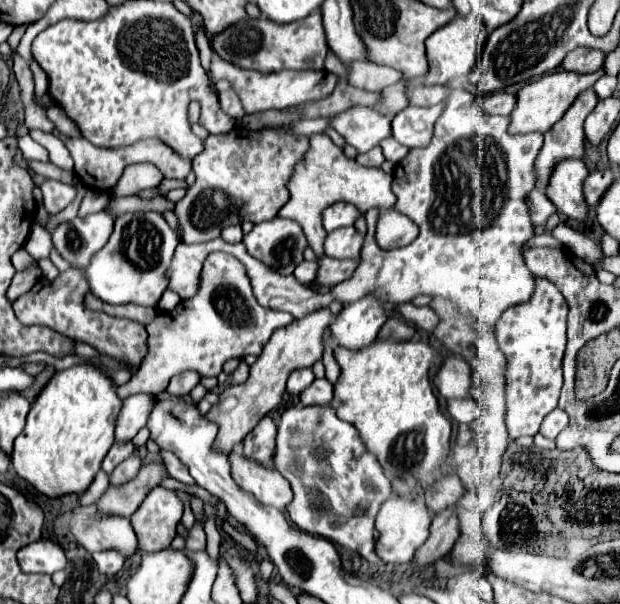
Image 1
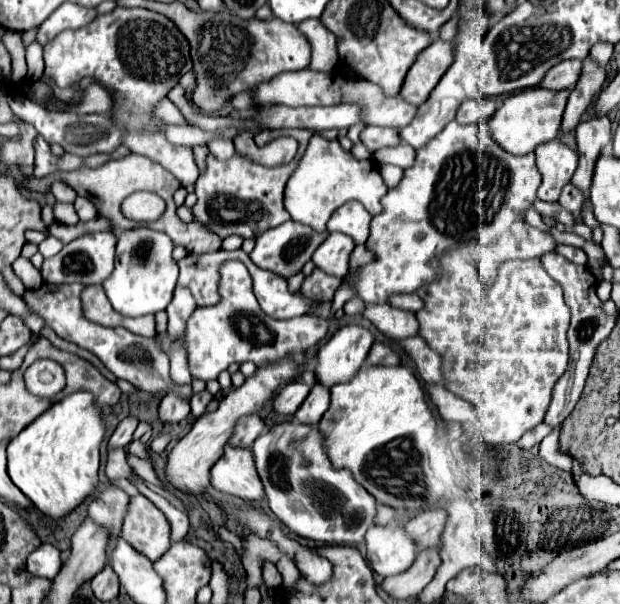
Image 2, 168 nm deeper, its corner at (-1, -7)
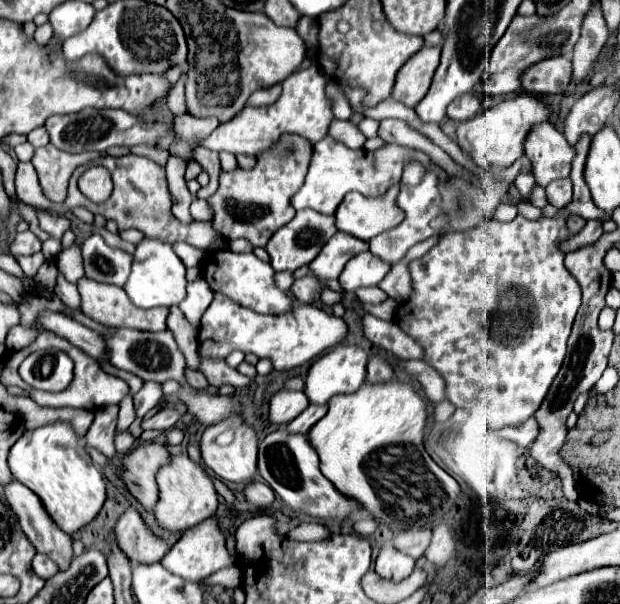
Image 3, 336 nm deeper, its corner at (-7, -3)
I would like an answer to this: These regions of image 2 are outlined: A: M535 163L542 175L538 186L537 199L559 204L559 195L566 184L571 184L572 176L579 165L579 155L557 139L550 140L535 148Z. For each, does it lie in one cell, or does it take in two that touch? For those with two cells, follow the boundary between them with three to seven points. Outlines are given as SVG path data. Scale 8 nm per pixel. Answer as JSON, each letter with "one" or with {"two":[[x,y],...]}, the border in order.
{"A":"one"}

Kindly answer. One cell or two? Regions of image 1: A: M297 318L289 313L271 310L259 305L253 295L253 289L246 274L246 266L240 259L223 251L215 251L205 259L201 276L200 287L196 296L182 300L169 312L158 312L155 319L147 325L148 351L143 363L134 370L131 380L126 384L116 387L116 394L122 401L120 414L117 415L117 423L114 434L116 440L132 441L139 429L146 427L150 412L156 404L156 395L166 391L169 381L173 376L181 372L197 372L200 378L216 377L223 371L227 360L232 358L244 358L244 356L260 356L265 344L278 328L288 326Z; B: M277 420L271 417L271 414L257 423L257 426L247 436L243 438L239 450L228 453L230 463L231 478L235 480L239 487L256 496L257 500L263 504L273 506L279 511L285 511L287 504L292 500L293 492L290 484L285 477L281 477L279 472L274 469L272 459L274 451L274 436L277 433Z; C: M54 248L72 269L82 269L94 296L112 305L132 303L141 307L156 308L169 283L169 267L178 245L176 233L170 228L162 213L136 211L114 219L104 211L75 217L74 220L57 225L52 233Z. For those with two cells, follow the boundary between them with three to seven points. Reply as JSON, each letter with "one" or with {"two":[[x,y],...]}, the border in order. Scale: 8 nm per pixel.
{"A":{"two":[[155,395],[147,392],[137,392],[121,400]]},"B":{"two":[[239,451],[247,457],[258,461],[263,466],[273,469]]},"C":{"two":[[114,219],[113,228],[107,241],[82,269]]}}

